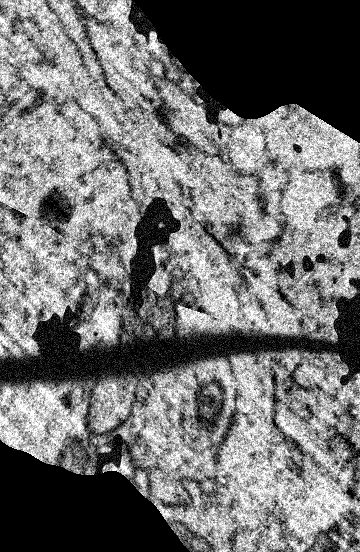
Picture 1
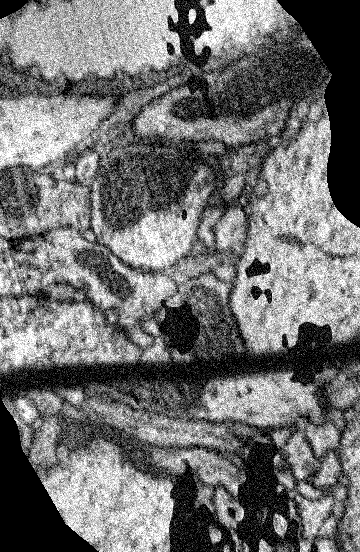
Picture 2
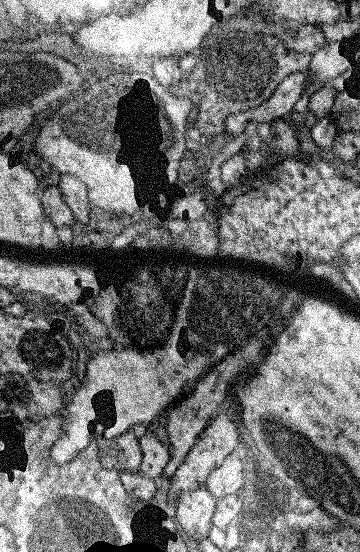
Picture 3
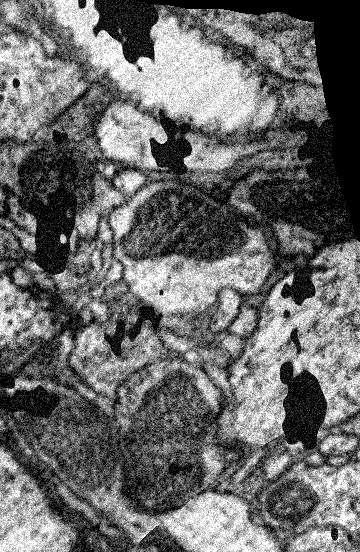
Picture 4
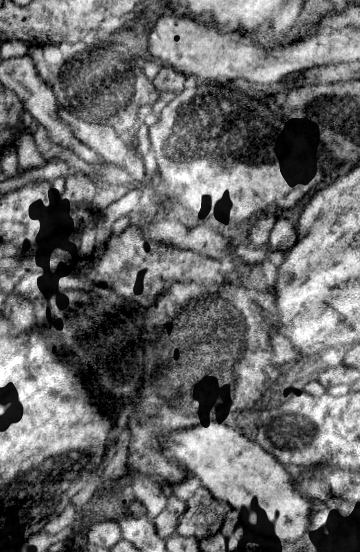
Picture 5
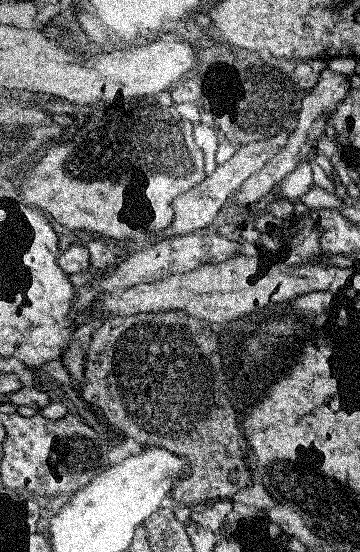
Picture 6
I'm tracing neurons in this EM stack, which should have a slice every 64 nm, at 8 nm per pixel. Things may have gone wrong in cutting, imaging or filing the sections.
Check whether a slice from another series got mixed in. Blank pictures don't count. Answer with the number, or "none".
1

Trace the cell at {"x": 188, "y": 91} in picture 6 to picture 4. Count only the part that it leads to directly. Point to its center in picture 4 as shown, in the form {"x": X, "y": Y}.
{"x": 129, "y": 181}

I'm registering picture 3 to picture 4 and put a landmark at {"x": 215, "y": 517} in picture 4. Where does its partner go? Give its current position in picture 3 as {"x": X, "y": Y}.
{"x": 116, "y": 383}

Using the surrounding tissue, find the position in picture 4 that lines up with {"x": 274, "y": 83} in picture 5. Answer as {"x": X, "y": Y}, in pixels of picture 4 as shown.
{"x": 232, "y": 173}

